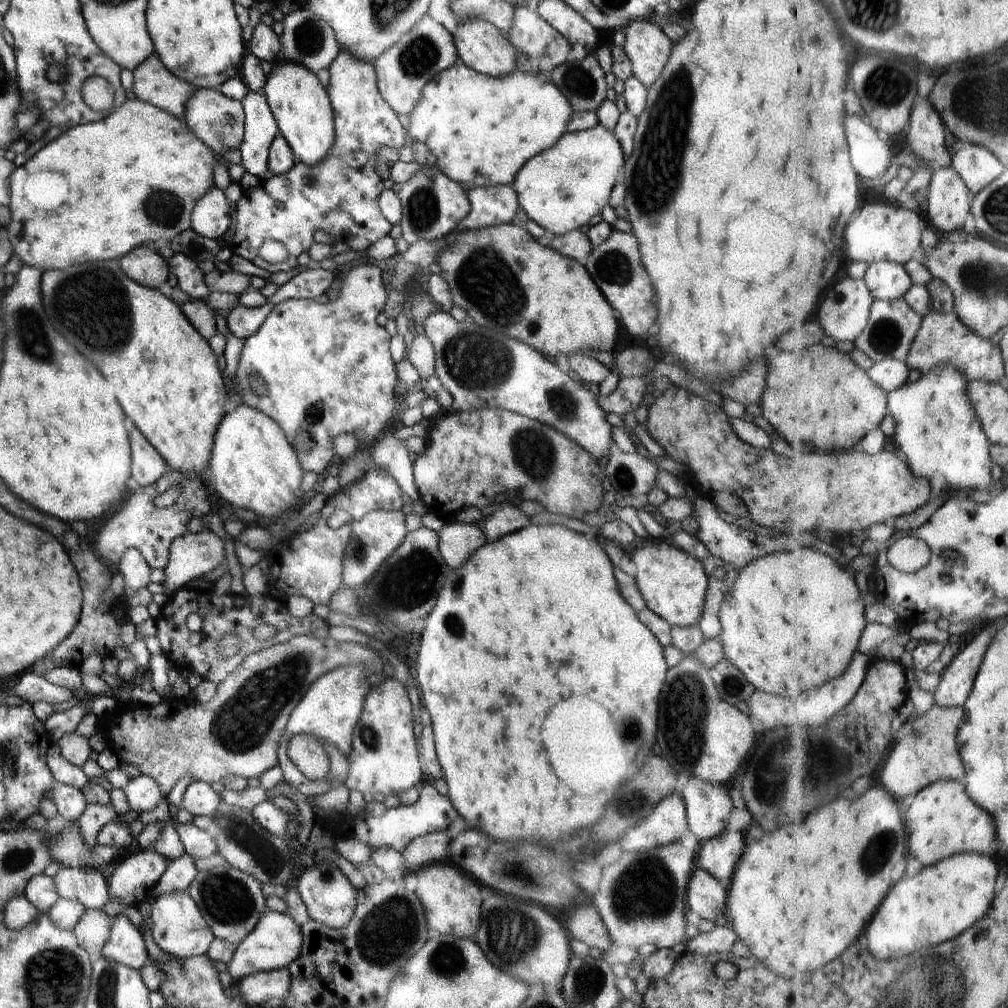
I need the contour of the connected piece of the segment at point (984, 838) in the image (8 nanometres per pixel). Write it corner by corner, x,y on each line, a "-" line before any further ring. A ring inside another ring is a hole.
938,781
919,792
905,814
907,826
910,828
910,852
926,866
934,866
944,858
962,852
980,852
990,858
996,856
996,824
990,812
978,806
970,794
966,792
966,784
962,781

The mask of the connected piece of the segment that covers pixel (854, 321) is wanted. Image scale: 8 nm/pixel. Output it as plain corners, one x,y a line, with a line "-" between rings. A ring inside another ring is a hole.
847,277
840,284
828,290
828,296
822,301
820,308
820,322
826,328
826,334
832,336
834,340
859,339
862,333
869,327
873,310
873,304
877,301
869,284
865,279
854,279

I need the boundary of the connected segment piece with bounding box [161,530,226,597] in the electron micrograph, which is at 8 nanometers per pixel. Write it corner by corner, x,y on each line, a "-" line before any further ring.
212,531
179,536
169,548
169,561
164,569
166,578
161,582
164,594
172,596
192,579
225,563
224,542

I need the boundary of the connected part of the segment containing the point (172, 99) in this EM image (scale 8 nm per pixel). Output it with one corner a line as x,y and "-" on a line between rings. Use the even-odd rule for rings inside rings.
152,53
134,70
133,92
140,100
183,119
188,97
196,90
190,83
175,77

